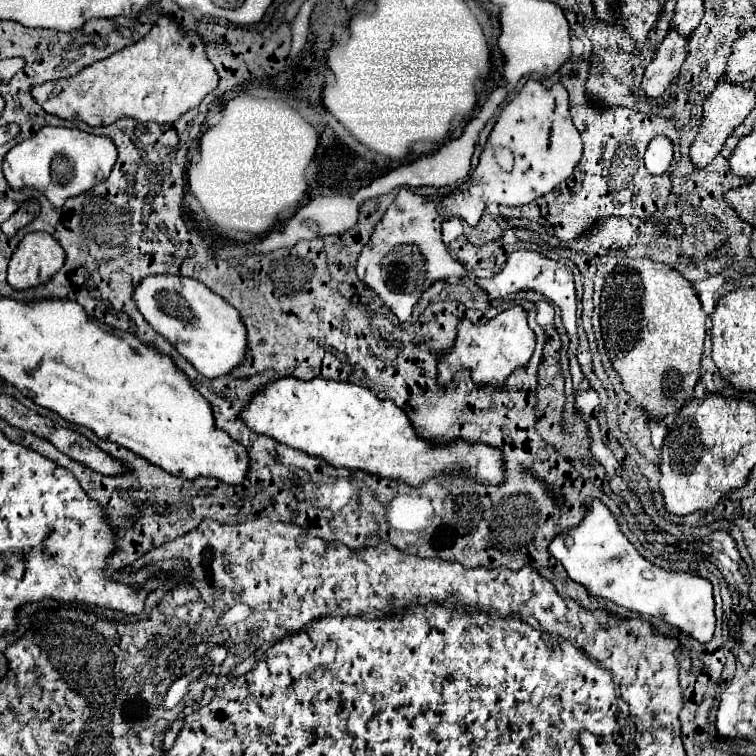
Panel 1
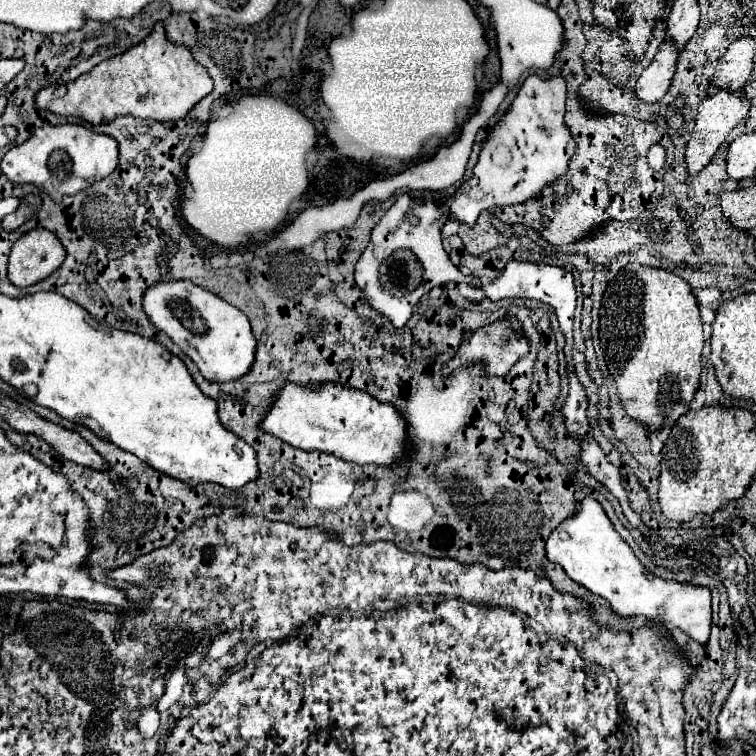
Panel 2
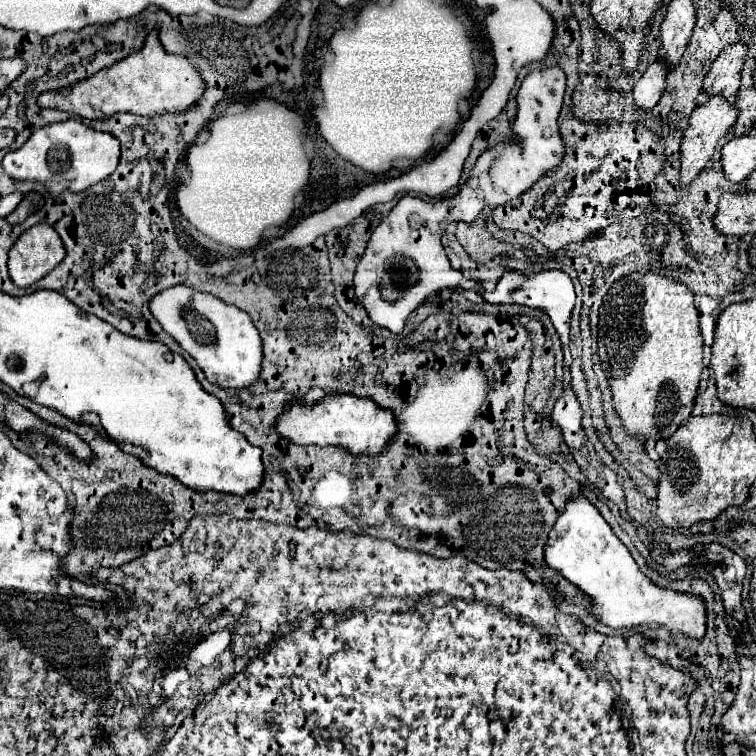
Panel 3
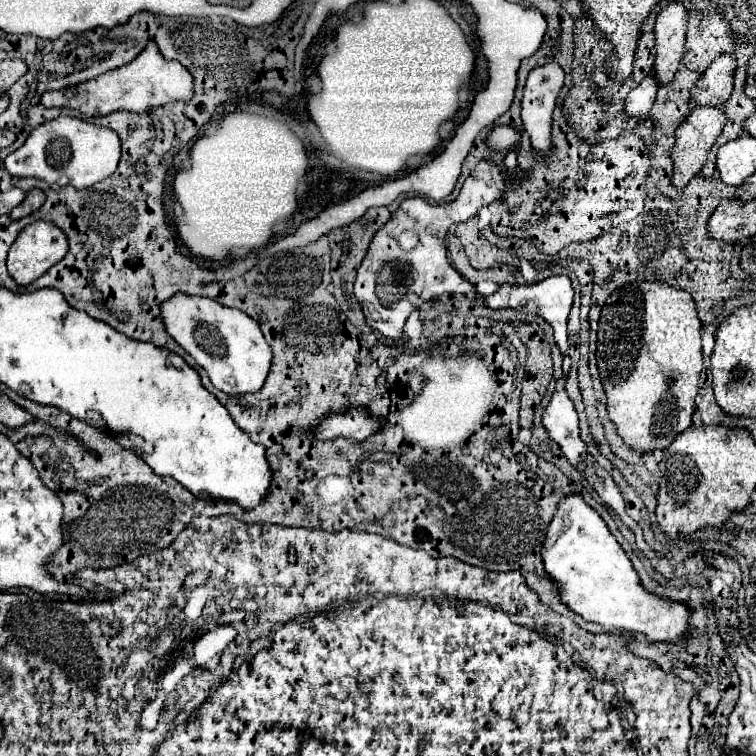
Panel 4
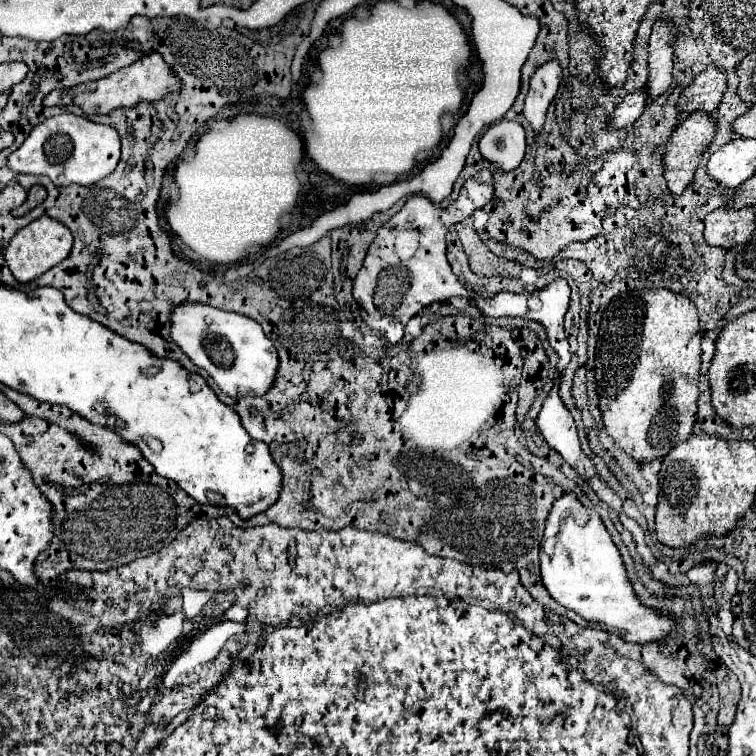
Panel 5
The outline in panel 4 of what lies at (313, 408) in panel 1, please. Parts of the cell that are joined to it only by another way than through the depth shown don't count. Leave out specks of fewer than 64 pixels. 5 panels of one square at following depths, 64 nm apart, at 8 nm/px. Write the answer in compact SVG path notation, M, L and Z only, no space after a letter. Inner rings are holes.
M352 408L344 414L330 414L316 428L316 438L332 440L338 436L366 440L380 430L380 422L372 420L364 408Z

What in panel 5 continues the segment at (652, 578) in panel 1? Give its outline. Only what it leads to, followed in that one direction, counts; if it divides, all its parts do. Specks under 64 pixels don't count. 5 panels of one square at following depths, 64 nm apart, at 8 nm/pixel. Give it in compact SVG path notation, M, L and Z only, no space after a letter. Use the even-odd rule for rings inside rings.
M574 492L562 494L550 508L540 552L540 574L544 588L558 604L574 610L588 622L600 624L610 634L622 636L624 642L654 642L666 636L674 626L672 616L660 616L640 604L606 526L594 510L584 508L576 500Z

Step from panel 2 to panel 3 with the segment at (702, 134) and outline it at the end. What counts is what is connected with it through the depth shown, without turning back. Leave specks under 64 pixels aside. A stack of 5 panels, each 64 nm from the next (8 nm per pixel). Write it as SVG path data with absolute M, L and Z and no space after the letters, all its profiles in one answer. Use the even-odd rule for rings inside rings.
M712 96L704 104L696 106L696 110L688 120L688 128L684 130L684 138L680 144L680 182L682 184L690 184L704 170L704 166L714 154L718 140L728 132L728 128L732 128L732 122L736 118L738 118L736 108L722 96Z

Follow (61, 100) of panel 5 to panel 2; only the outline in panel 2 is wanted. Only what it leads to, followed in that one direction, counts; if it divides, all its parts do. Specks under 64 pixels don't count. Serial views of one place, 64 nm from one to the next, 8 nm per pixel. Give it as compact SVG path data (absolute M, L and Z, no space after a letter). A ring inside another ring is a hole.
M158 22L152 32L128 52L98 64L92 72L68 82L60 90L54 90L54 86L40 90L36 94L36 104L58 116L78 116L90 124L104 124L120 114L180 120L212 90L212 86L214 82L206 68L194 60L188 48L168 42L164 24Z

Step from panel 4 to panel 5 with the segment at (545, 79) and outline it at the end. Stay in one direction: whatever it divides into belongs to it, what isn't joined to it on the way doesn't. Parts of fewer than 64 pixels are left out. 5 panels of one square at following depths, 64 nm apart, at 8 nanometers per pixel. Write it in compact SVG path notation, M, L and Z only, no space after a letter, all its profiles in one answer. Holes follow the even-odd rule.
M546 62L534 72L524 104L524 116L534 130L542 128L546 110L558 92L560 78L562 78L562 68L558 66L558 62Z

